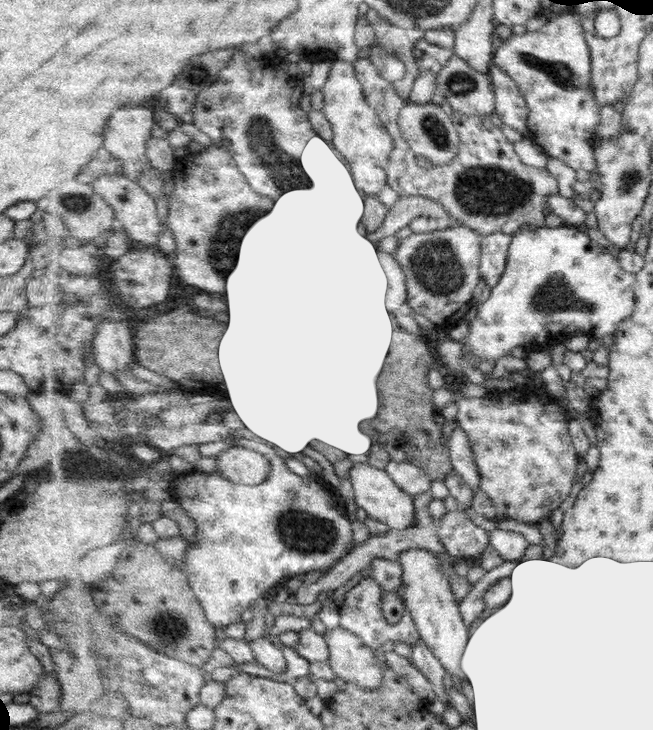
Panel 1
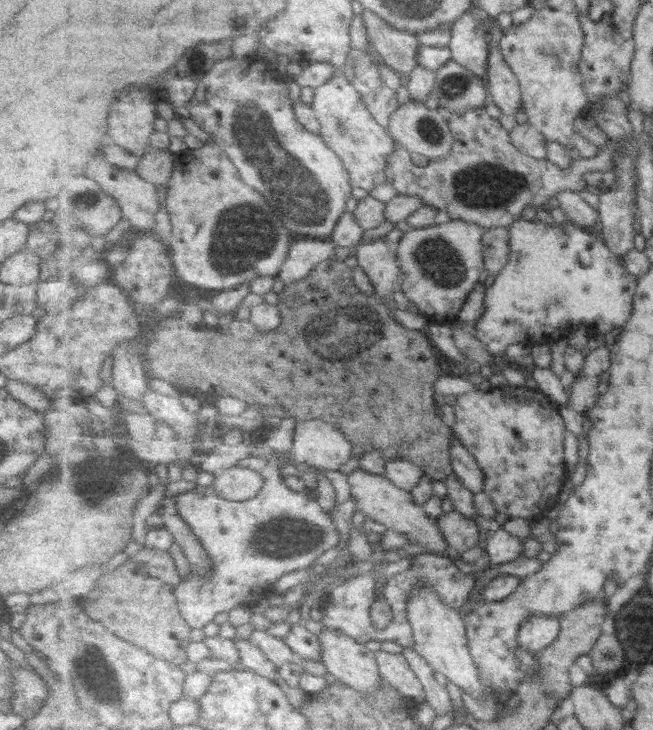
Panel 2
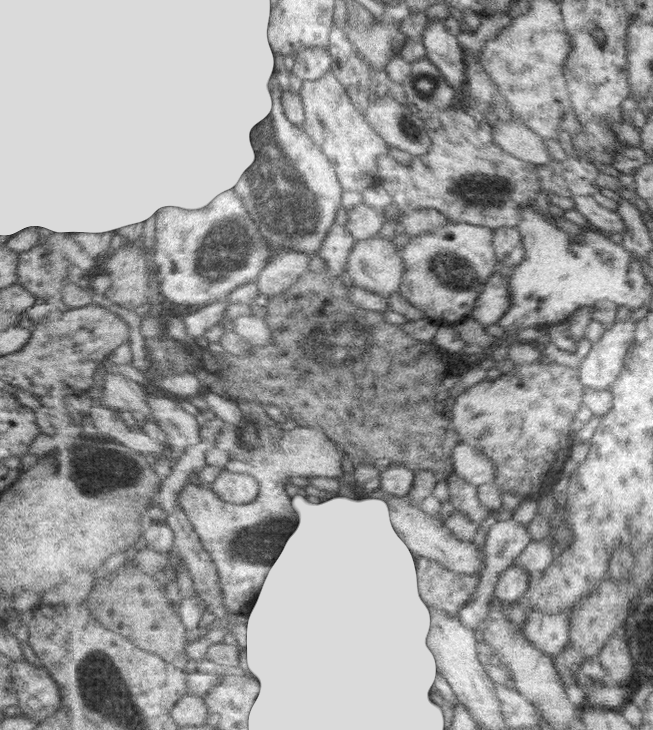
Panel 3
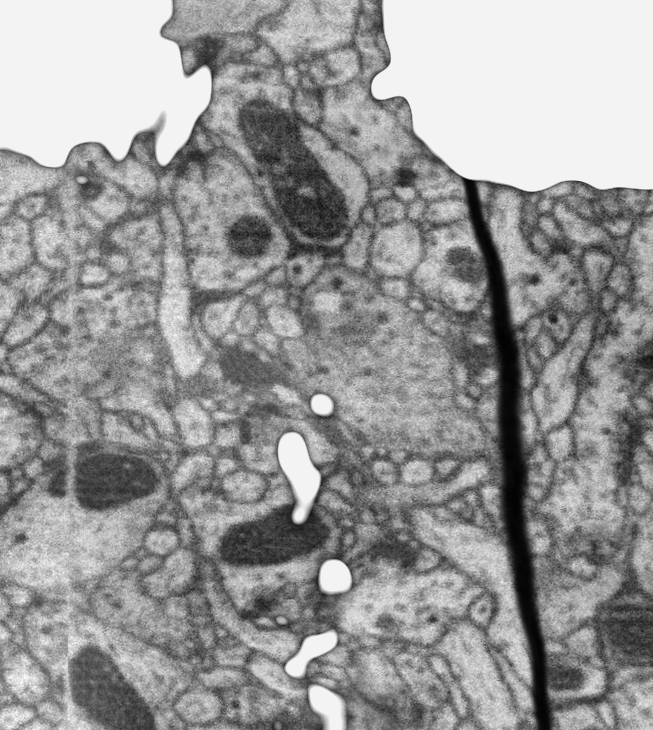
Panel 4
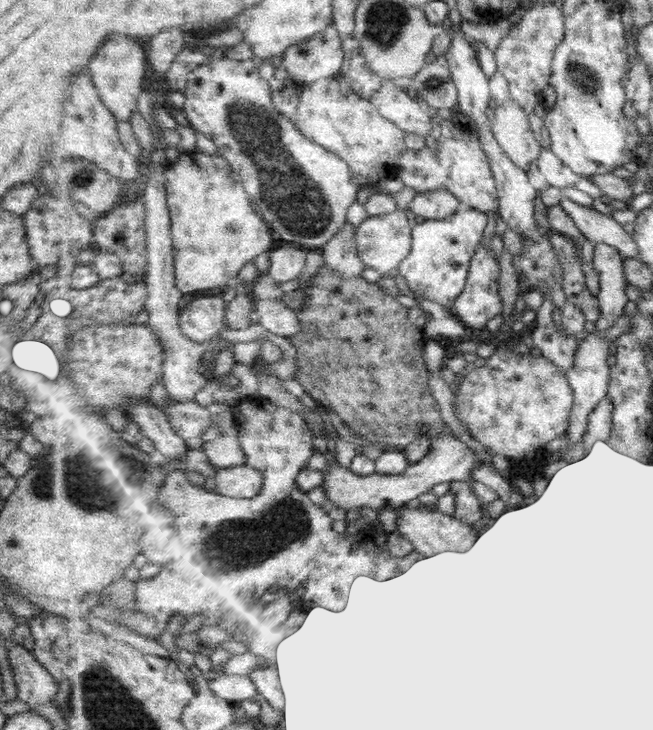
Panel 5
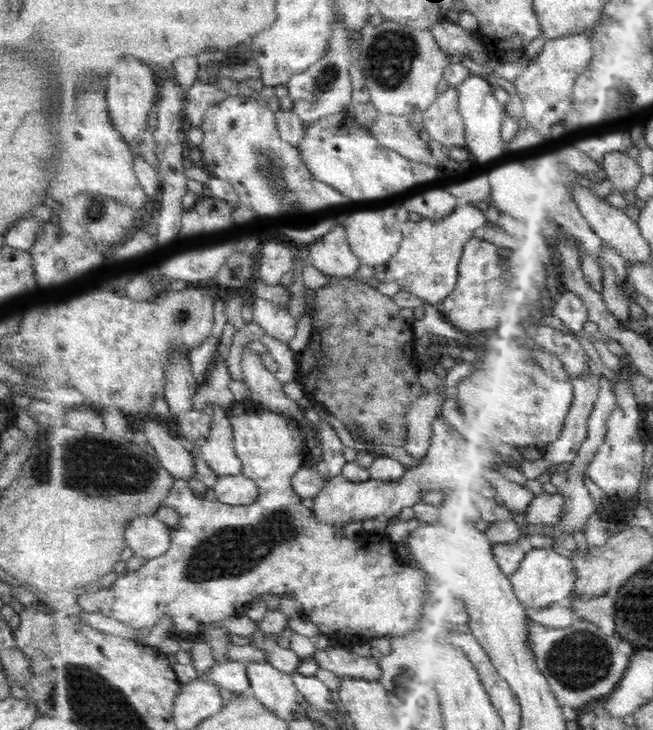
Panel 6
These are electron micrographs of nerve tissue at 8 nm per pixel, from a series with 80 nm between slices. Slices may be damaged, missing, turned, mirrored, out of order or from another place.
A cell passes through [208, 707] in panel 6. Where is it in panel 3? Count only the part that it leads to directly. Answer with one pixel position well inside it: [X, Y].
[190, 711]

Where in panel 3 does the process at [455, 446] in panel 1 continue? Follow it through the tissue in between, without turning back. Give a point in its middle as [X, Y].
[474, 467]

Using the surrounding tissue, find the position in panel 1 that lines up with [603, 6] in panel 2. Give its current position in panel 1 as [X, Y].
[610, 29]

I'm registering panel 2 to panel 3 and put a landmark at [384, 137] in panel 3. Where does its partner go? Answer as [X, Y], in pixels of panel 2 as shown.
[402, 139]

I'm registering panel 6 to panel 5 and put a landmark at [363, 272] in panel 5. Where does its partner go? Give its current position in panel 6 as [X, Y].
[353, 269]

